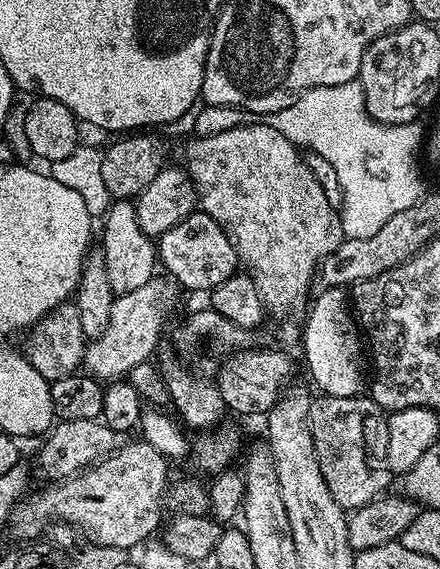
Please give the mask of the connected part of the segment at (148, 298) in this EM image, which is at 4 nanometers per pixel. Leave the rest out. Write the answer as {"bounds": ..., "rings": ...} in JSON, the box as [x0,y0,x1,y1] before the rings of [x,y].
{"bounds":[84,275,178,379],"rings":[[[157,275],[150,283],[146,283],[146,287],[137,287],[135,291],[119,294],[112,303],[108,330],[101,337],[87,342],[84,350],[87,372],[97,379],[120,379],[131,374],[140,364],[151,362],[161,348],[160,336],[164,333],[168,308],[176,293],[178,294],[178,286],[171,277]]]}

